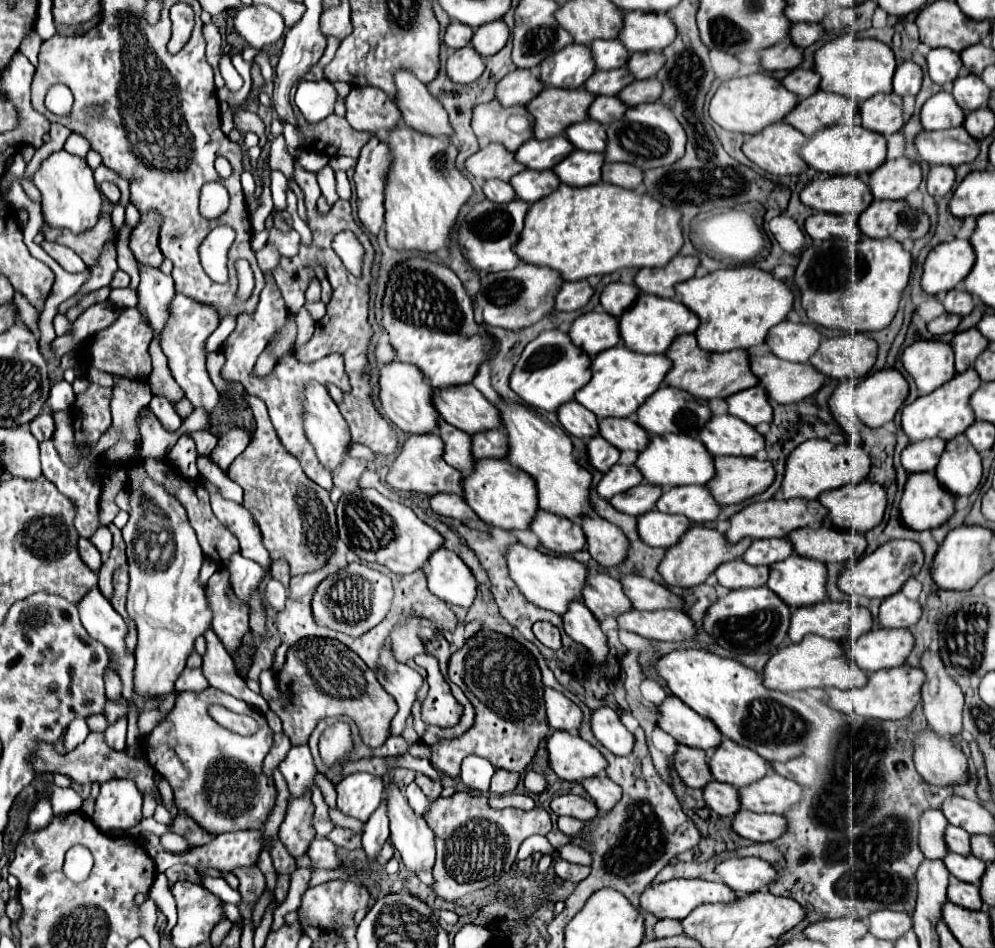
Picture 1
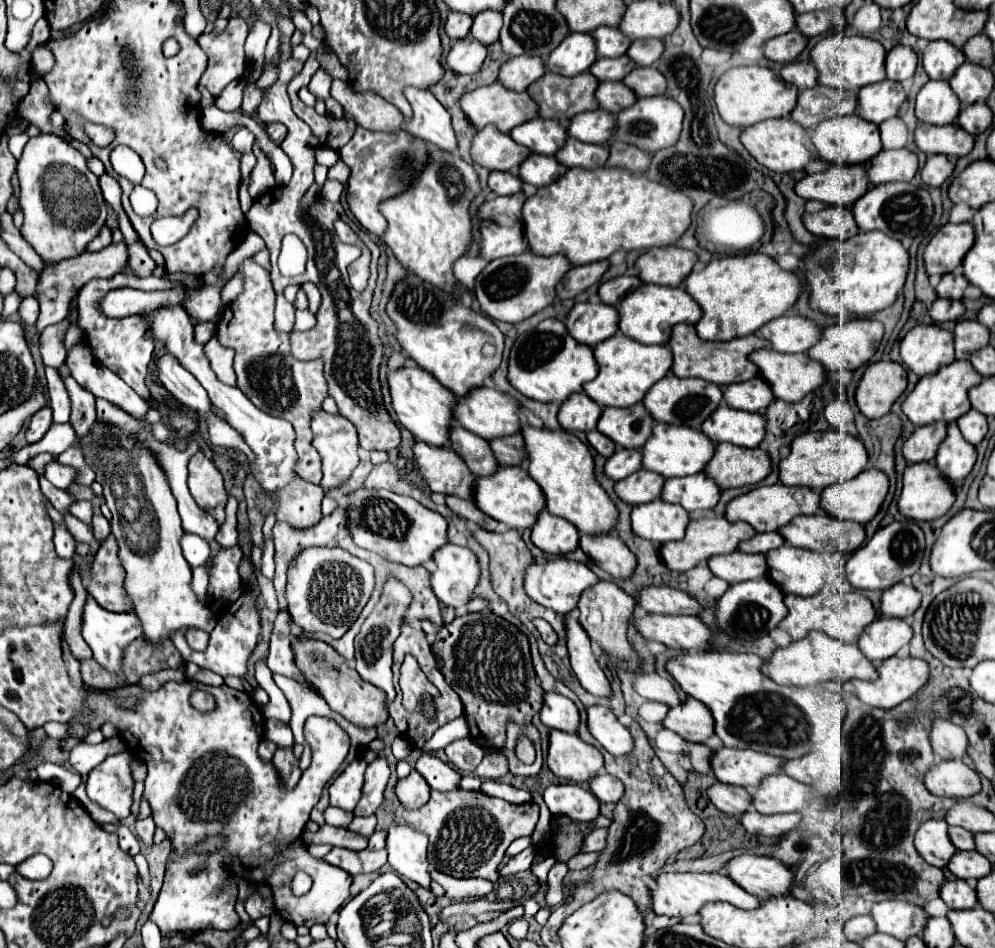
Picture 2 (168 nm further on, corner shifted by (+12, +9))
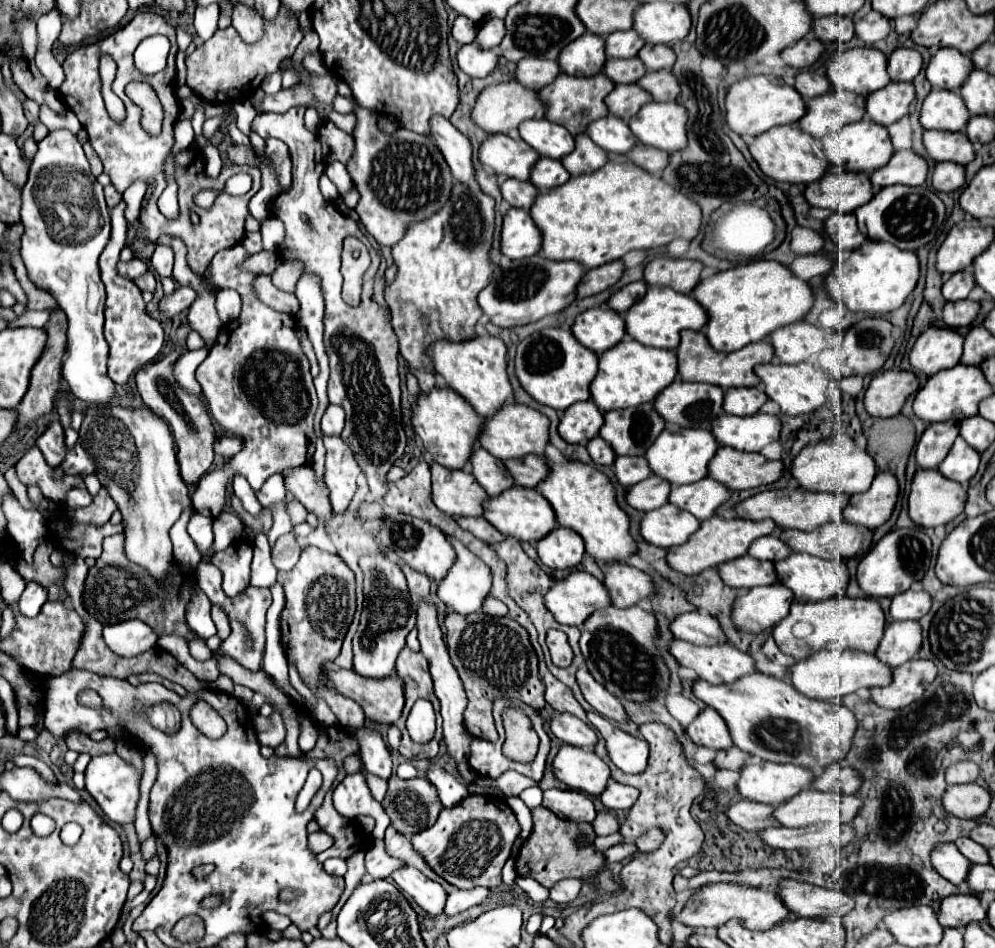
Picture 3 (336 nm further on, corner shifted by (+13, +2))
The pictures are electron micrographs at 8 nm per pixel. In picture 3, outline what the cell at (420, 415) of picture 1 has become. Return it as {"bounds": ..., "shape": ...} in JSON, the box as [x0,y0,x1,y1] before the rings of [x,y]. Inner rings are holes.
{"bounds":[412,388,484,470],"shape":[[[432,388],[430,392],[418,394],[412,410],[412,428],[420,436],[424,448],[434,454],[438,464],[450,470],[466,466],[482,422],[484,420],[470,408],[470,404],[450,388]]]}

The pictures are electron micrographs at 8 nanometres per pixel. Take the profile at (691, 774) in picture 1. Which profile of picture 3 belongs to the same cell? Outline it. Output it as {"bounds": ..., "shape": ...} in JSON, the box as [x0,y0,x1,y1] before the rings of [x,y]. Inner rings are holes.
{"bounds":[714,746,748,770],"shape":[[[736,746],[728,748],[728,750],[718,750],[716,752],[716,758],[714,758],[714,766],[718,770],[738,770],[744,760],[748,758],[748,754],[740,752]]]}

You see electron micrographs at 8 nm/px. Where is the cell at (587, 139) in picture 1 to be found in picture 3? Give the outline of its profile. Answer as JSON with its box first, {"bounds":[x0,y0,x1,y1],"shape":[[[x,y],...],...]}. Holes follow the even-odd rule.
{"bounds":[586,116,636,154],"shape":[[[606,116],[600,120],[594,120],[588,128],[586,134],[594,144],[604,148],[606,152],[616,152],[616,154],[626,154],[634,144],[636,136],[630,132],[628,124],[616,116]]]}

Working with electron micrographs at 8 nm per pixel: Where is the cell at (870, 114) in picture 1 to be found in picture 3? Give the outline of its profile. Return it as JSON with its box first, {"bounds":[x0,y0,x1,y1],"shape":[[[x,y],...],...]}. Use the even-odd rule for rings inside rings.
{"bounds":[866,82,914,126],"shape":[[[890,82],[886,88],[866,98],[866,114],[872,122],[890,126],[908,114],[908,106],[914,100],[914,86],[906,82]]]}

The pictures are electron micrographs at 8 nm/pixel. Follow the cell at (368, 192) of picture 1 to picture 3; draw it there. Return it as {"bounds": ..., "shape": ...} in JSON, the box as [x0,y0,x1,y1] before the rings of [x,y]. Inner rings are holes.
{"bounds":[338,80,454,246],"shape":[[[338,80],[338,94],[348,96],[354,102],[356,114],[354,156],[346,162],[346,170],[360,192],[360,202],[354,210],[358,212],[366,232],[380,246],[394,246],[404,236],[406,224],[424,220],[442,208],[454,184],[452,172],[432,138],[406,128],[396,130],[392,136],[382,136],[376,126],[376,112],[362,108],[354,100],[348,84],[342,84],[342,80]],[[376,162],[380,164],[378,170]]]}

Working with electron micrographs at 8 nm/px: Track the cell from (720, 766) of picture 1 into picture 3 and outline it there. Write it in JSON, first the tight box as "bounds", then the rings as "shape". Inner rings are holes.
{"bounds":[736,754,814,804],"shape":[[[749,754],[749,759],[740,768],[736,788],[746,800],[778,804],[810,786],[812,778],[814,774],[802,766],[794,766],[790,762],[764,761]]]}

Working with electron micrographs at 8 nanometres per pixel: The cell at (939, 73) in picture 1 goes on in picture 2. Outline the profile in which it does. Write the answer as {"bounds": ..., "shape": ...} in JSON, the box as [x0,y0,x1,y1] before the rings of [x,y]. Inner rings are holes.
{"bounds":[923,39,963,79],"shape":[[[943,39],[931,41],[923,51],[923,67],[929,79],[949,79],[963,63],[963,51]]]}

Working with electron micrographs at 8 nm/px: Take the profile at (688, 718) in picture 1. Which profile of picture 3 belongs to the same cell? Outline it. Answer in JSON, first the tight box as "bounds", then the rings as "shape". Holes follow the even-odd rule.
{"bounds":[686,706,732,750],"shape":[[[708,706],[700,710],[700,714],[694,718],[690,726],[686,726],[686,734],[694,740],[694,744],[700,744],[706,748],[724,750],[732,746],[732,738],[726,722],[722,722],[722,716]]]}

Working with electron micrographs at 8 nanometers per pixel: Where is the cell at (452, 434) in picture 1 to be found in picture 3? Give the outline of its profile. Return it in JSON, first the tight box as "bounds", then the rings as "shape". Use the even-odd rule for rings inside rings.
{"bounds":[470,448,514,498],"shape":[[[476,448],[472,452],[470,466],[472,466],[474,478],[488,492],[490,498],[494,498],[500,492],[504,492],[506,488],[514,486],[514,480],[510,476],[510,472],[506,472],[506,466],[498,458],[490,456],[484,448]]]}

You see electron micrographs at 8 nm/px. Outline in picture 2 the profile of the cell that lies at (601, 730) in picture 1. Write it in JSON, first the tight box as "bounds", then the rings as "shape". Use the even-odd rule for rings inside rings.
{"bounds":[587,705,633,757],"shape":[[[595,705],[587,709],[589,731],[591,735],[615,757],[627,755],[633,751],[633,737],[627,727],[623,727],[611,709]]]}

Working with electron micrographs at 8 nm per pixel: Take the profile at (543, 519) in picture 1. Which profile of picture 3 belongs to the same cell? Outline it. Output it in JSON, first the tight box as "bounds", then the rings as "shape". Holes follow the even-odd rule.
{"bounds":[536,526,584,570],"shape":[[[556,526],[550,534],[536,542],[536,552],[548,568],[564,570],[580,564],[584,554],[584,540],[570,528]]]}

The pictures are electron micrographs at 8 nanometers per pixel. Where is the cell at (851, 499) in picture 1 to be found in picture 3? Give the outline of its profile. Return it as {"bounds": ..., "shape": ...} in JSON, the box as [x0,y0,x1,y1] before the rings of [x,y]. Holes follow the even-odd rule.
{"bounds":[844,472,898,530],"shape":[[[880,472],[876,474],[872,486],[866,492],[850,496],[844,508],[844,520],[874,530],[892,516],[896,500],[898,500],[896,476],[890,472]]]}

